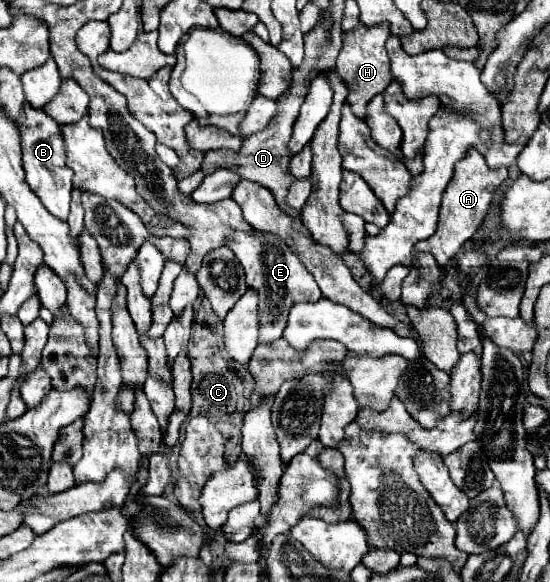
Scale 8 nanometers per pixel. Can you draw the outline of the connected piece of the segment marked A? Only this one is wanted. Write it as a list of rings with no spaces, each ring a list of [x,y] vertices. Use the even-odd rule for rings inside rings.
[[[469,151],[469,155],[455,165],[455,177],[451,179],[451,183],[447,185],[447,191],[443,193],[441,211],[439,211],[439,225],[437,225],[435,235],[431,235],[427,241],[419,241],[415,245],[415,251],[435,255],[435,261],[439,263],[439,267],[445,269],[449,265],[449,261],[453,261],[455,255],[463,249],[463,245],[467,241],[471,241],[471,237],[475,235],[477,227],[483,223],[483,219],[489,211],[495,189],[505,179],[507,179],[505,167],[489,169],[485,163],[485,157],[481,153]]]

